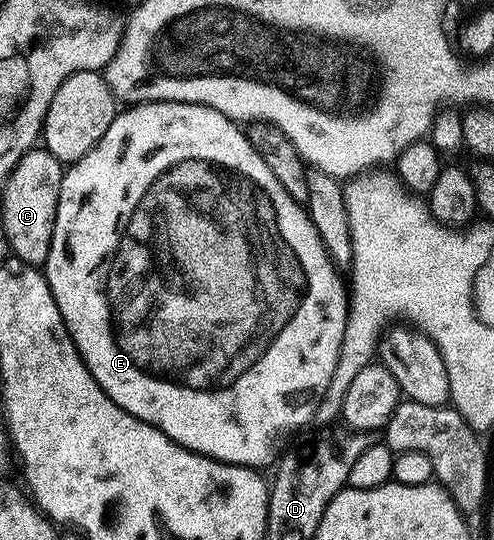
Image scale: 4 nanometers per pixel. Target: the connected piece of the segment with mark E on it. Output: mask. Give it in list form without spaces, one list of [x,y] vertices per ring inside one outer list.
[[[144,101],[141,103],[131,104],[123,108],[123,111],[115,112],[112,119],[112,127],[104,131],[100,143],[88,151],[79,161],[73,162],[63,172],[62,182],[60,183],[60,203],[56,211],[56,227],[52,235],[52,247],[48,251],[48,259],[44,266],[46,282],[56,299],[56,307],[60,307],[62,322],[66,324],[66,330],[70,332],[70,337],[74,341],[74,346],[78,348],[78,353],[84,359],[88,371],[100,383],[100,387],[107,393],[110,398],[118,404],[121,409],[128,411],[136,419],[156,427],[168,439],[172,439],[178,445],[183,445],[185,449],[190,449],[193,453],[199,453],[205,457],[212,458],[213,461],[223,461],[229,465],[240,465],[243,467],[258,467],[254,465],[270,465],[274,461],[274,456],[279,456],[280,450],[276,448],[276,439],[286,437],[289,429],[298,429],[301,425],[310,425],[314,417],[314,408],[317,407],[318,401],[328,383],[332,379],[332,373],[336,371],[336,359],[340,351],[340,345],[344,339],[344,327],[346,326],[346,311],[348,308],[344,289],[342,289],[335,277],[336,271],[325,249],[322,246],[321,239],[317,235],[316,227],[311,221],[309,212],[299,202],[294,201],[284,187],[268,171],[268,163],[254,150],[249,136],[245,132],[241,133],[239,126],[231,121],[220,111],[216,111],[207,105],[197,105],[196,103],[184,103],[183,101]]]

